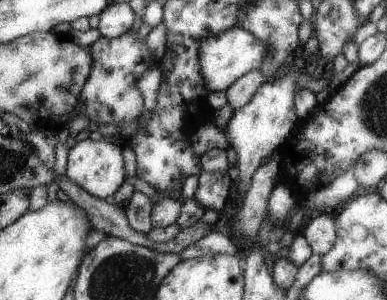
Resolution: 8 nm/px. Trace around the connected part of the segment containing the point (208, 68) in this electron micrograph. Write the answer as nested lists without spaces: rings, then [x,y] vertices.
[[[237,26],[226,32],[206,39],[200,47],[201,75],[211,92],[226,92],[228,87],[251,70],[256,70],[264,62],[269,47],[262,39]]]

